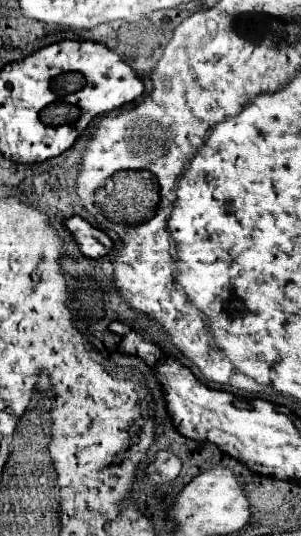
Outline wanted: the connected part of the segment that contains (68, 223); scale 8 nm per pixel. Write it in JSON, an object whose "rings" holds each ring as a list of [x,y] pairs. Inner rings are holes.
{"rings":[[[69,217],[69,219],[63,221],[63,225],[65,225],[65,229],[69,229],[69,233],[73,235],[75,243],[79,245],[79,251],[85,257],[99,259],[99,257],[107,255],[113,249],[111,239],[103,231],[95,229],[93,225],[89,225],[81,217]]]}

